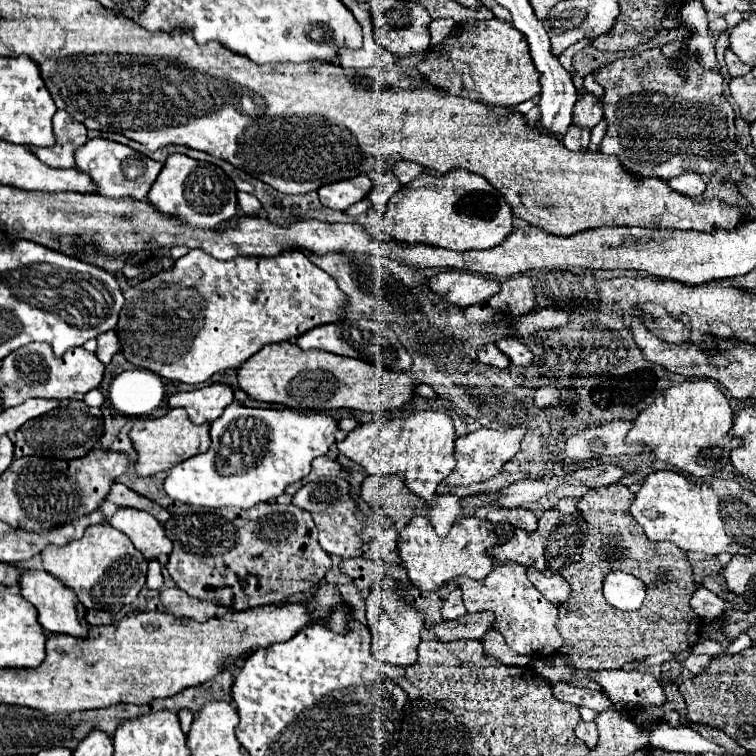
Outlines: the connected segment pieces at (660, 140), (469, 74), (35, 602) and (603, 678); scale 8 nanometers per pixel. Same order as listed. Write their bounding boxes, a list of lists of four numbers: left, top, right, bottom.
[[594,48,736,180],[416,18,540,108],[20,570,110,638],[588,670,664,708]]

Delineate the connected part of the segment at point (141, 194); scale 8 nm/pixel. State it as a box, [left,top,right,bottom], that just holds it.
[74,138,162,200]

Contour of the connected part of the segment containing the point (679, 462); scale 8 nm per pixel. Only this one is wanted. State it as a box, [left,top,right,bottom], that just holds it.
[626,380,740,476]

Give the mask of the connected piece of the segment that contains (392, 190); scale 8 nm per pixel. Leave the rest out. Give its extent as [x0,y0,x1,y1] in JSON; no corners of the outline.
[370,180,400,212]

